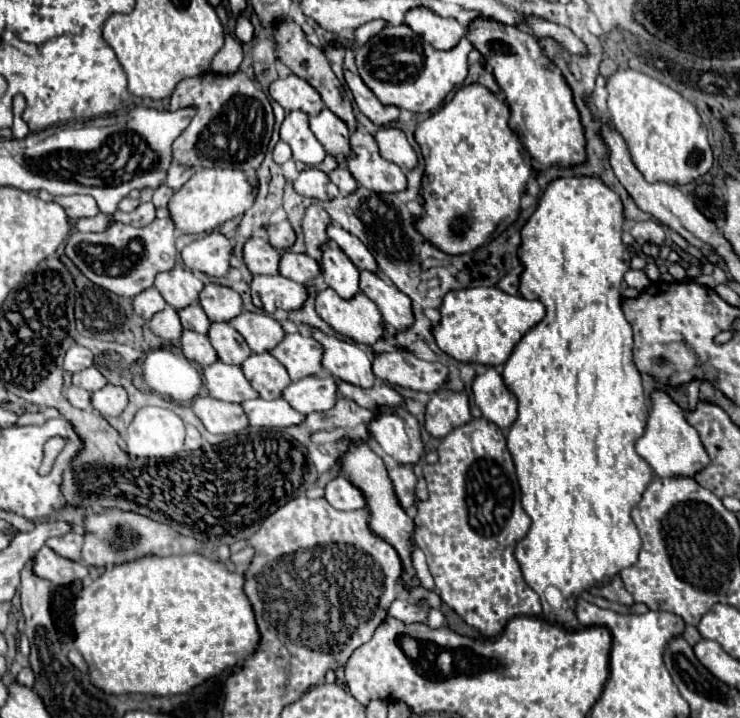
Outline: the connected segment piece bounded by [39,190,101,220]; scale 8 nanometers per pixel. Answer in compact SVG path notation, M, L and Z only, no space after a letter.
M41 190L39 198L45 200L45 202L57 200L65 208L65 212L67 212L67 216L71 220L91 218L91 216L97 216L101 212L99 206L97 206L97 202L93 200L93 196L81 196L81 194L75 194L75 196L51 196L49 192Z

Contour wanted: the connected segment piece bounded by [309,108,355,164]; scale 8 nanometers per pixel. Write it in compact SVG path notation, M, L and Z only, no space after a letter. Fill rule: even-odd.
M323 108L321 114L309 118L311 130L317 136L317 140L323 144L327 154L331 154L339 164L343 164L347 158L353 158L353 150L349 144L349 128L347 124L337 118L329 108Z

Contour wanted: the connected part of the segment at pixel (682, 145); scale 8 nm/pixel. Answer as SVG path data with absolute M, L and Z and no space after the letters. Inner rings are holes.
M617 70L607 80L607 92L611 122L627 142L633 164L637 164L645 180L689 184L709 172L713 152L707 130L687 98L637 70Z

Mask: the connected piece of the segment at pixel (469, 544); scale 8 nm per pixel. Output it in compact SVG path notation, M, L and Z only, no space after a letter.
M475 418L445 436L437 452L439 460L435 464L423 464L423 476L429 486L429 500L417 504L417 516L413 518L413 540L427 556L429 572L435 580L439 596L465 620L465 624L473 626L489 638L501 634L507 622L515 616L539 618L539 596L525 584L521 568L513 556L515 544L529 530L529 516L521 512L521 490L517 488L505 434L489 420Z

